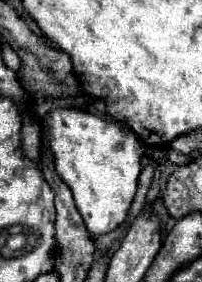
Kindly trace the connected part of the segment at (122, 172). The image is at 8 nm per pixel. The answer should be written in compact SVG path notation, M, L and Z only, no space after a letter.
M51 109L43 115L43 123L47 125L55 171L69 185L89 233L103 235L113 231L125 221L135 197L145 145L123 123L119 125L81 109Z

